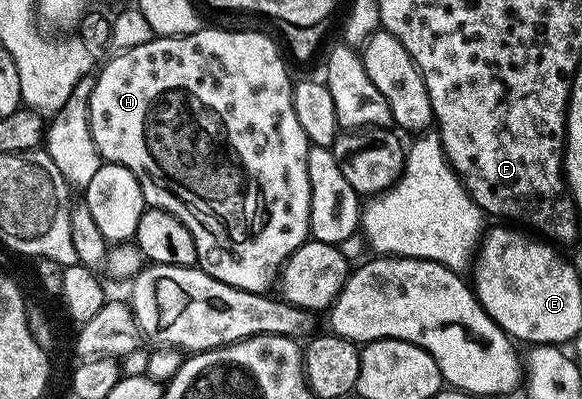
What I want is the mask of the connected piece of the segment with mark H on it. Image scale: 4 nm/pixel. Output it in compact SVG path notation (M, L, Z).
M202 28L190 34L180 34L174 38L154 36L150 42L139 44L130 50L122 50L112 55L114 58L95 74L94 91L91 92L89 124L95 148L106 163L122 165L134 173L145 197L146 207L171 212L185 225L187 232L195 240L197 266L206 270L215 280L231 284L240 290L265 294L268 286L278 281L279 271L286 260L310 237L309 205L311 204L311 184L307 180L307 152L310 140L303 132L295 117L293 103L294 79L289 79L289 70L277 51L277 46L265 34L257 30L208 30Z

